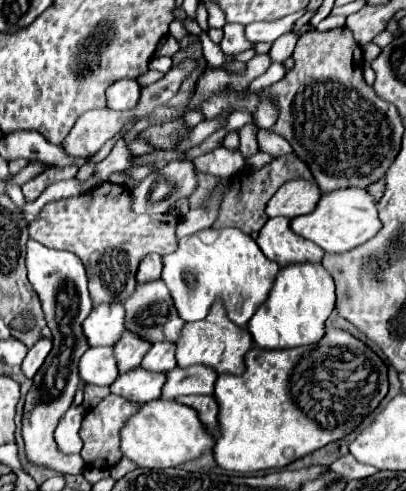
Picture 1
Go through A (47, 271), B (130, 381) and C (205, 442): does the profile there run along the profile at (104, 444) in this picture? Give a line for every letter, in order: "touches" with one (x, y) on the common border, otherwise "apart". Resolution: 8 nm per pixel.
A: touches (83, 460)
B: touches (124, 398)
C: touches (123, 427)

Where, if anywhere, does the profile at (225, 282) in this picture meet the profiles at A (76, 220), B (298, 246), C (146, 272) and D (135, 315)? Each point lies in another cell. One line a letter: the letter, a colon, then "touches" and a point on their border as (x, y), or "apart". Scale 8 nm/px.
A: touches (174, 250)
B: touches (265, 255)
C: touches (162, 267)
D: touches (172, 300)

